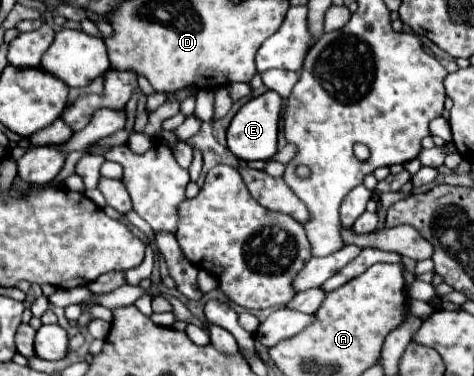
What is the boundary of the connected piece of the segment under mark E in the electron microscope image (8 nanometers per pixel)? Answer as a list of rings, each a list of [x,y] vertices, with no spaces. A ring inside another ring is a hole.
[[[264,92],[258,98],[252,98],[246,102],[236,116],[230,122],[228,128],[228,148],[232,150],[234,156],[240,160],[270,160],[276,154],[276,144],[278,144],[278,120],[280,120],[280,108],[282,108],[282,98],[274,92]]]

